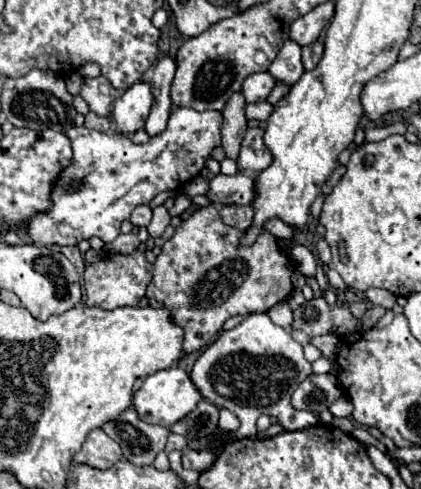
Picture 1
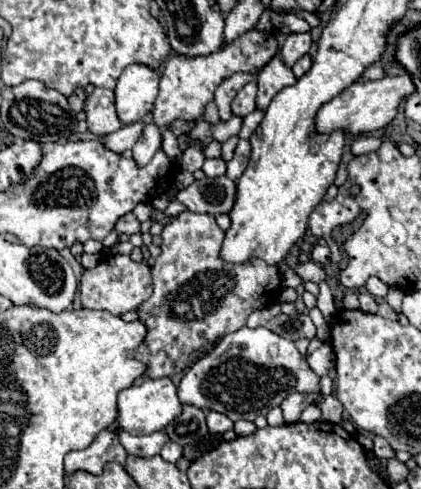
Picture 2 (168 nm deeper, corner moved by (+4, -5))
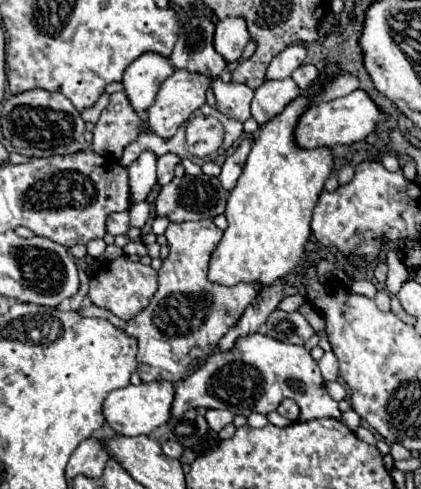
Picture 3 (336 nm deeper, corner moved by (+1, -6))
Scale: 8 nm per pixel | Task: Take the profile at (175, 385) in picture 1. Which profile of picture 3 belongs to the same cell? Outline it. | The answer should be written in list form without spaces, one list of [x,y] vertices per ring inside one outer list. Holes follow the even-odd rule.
[[[169,381],[159,383],[141,383],[141,385],[127,385],[123,389],[115,389],[107,395],[103,403],[105,421],[115,429],[119,435],[137,437],[137,435],[149,435],[157,427],[165,425],[171,419],[171,405],[175,399],[175,387]]]

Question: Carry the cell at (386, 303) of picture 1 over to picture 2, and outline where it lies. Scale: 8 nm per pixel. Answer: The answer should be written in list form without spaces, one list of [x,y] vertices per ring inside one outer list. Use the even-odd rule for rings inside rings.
[[[368,278],[366,288],[368,288],[368,292],[370,292],[372,296],[376,296],[376,298],[384,298],[386,292],[388,292],[388,286],[386,286],[384,282],[380,282],[380,278]]]

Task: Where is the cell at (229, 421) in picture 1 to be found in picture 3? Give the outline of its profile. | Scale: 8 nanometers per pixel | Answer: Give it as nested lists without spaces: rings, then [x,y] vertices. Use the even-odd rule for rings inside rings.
[[[207,409],[205,419],[209,423],[209,429],[219,433],[225,425],[233,423],[233,413],[229,413],[229,411],[217,411],[217,409]]]

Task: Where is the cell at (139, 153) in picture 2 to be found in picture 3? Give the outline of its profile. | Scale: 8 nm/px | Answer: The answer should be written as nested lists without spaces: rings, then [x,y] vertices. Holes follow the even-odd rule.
[[[143,151],[131,165],[129,165],[129,185],[131,185],[131,201],[143,201],[151,187],[157,183],[157,155],[153,151]]]

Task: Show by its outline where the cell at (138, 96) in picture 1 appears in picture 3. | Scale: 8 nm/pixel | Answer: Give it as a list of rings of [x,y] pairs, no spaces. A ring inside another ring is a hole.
[[[143,53],[125,69],[125,95],[137,113],[145,111],[153,103],[163,79],[167,79],[171,71],[175,71],[171,61],[157,53]]]

